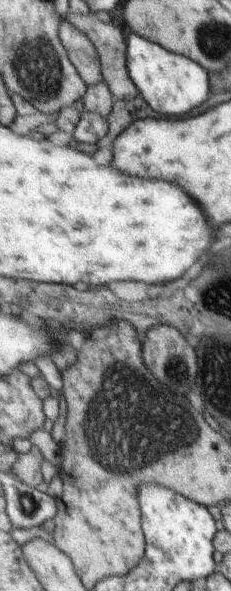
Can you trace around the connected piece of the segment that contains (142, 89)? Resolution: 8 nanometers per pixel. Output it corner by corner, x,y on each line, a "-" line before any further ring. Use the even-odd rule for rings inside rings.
133,32
124,40
128,77
151,109
163,115
180,115
206,99
208,79
203,66

